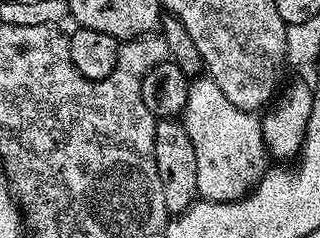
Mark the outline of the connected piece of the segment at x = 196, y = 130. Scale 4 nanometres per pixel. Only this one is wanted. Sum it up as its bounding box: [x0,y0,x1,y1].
[182,76,270,202]

